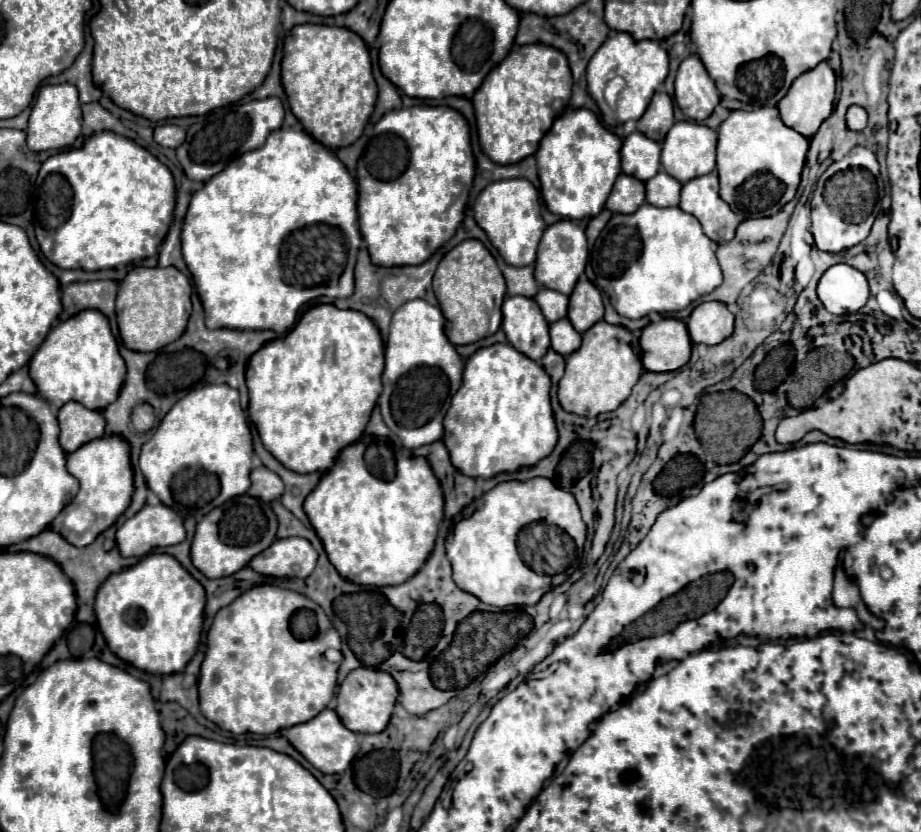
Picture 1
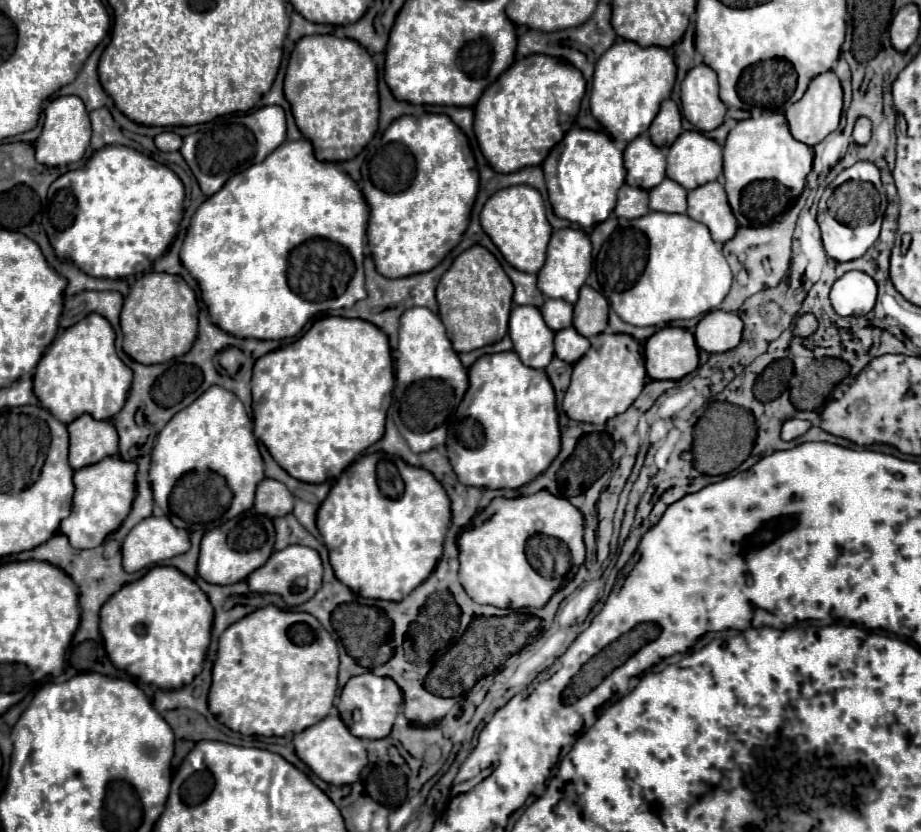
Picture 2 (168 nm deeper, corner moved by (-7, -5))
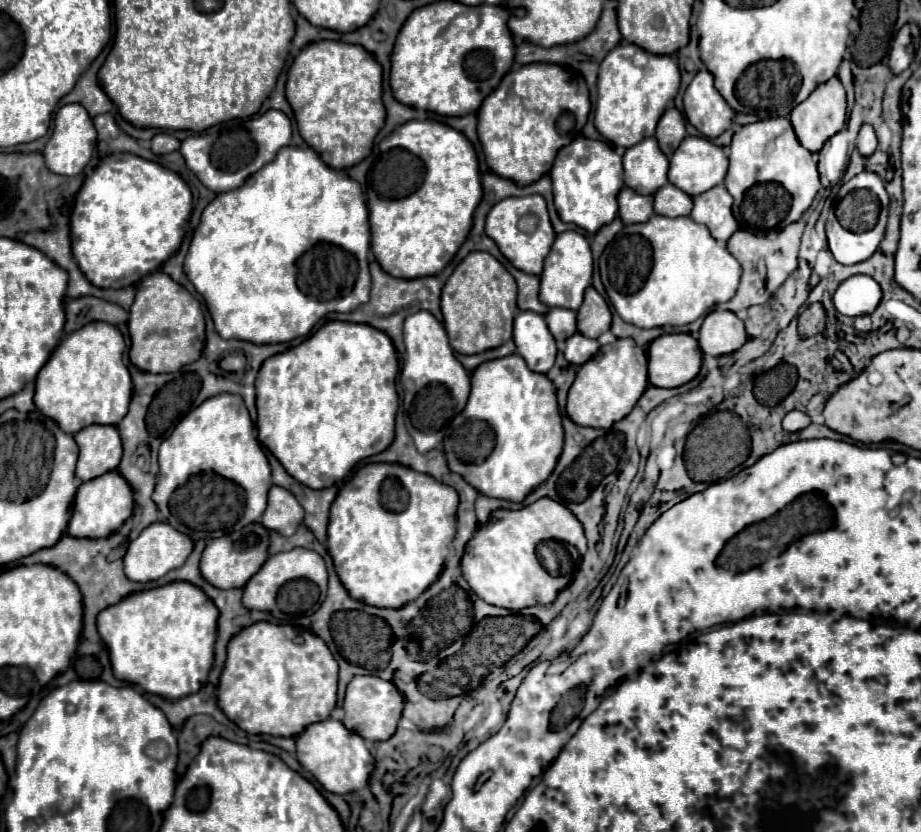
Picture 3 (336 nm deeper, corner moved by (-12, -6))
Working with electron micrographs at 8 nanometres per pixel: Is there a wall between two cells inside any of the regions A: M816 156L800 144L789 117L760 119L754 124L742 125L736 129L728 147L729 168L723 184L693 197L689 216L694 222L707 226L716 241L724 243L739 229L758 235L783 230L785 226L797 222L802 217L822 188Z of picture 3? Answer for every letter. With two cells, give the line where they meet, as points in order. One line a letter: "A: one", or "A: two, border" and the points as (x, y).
A: two, border (724, 184), (731, 196), (731, 211), (739, 228)

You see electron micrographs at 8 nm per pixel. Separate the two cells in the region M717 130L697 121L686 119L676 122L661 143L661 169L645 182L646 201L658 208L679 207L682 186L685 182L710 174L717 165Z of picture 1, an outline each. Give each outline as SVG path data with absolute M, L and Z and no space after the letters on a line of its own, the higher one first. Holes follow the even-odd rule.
M690 119L682 122L675 121L661 143L661 169L681 184L685 184L692 178L710 174L715 171L717 165L717 141L717 130L709 128L703 122Z
M660 169L658 174L645 182L646 201L658 208L679 207L681 182Z

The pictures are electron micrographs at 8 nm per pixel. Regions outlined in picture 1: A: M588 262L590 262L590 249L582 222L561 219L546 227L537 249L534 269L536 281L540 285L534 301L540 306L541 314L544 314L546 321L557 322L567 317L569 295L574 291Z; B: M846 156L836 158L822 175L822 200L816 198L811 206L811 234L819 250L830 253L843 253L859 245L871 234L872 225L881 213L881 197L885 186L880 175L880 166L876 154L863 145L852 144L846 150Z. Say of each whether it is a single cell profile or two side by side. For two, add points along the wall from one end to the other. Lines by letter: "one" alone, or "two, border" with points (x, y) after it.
A: two, border (540, 286), (555, 289), (568, 295)
B: one

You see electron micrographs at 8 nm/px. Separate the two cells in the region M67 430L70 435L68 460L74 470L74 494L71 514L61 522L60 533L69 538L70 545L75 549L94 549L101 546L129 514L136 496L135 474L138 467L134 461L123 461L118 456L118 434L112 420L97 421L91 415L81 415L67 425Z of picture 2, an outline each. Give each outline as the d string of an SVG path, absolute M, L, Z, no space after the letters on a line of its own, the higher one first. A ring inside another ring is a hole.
M81 415L67 425L70 435L69 464L74 471L95 465L107 457L118 456L118 434L112 420L97 421L91 415Z
M120 456L107 457L95 465L74 471L71 514L60 524L60 533L69 538L71 546L80 550L98 548L120 527L136 496L137 471L134 461L123 461Z

